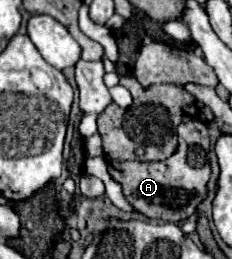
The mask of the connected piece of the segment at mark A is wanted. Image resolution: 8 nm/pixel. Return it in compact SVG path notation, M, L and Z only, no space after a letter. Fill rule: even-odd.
M178 133L178 139L180 139L178 151L166 161L154 161L154 163L124 161L122 165L108 163L110 177L114 177L114 181L122 185L130 205L148 219L160 219L170 223L186 221L192 213L196 213L196 207L206 199L206 193L208 193L206 185L208 185L212 169L210 165L192 167L188 163L188 151L190 151L190 145L194 143L198 145L198 141L184 141L180 133Z

